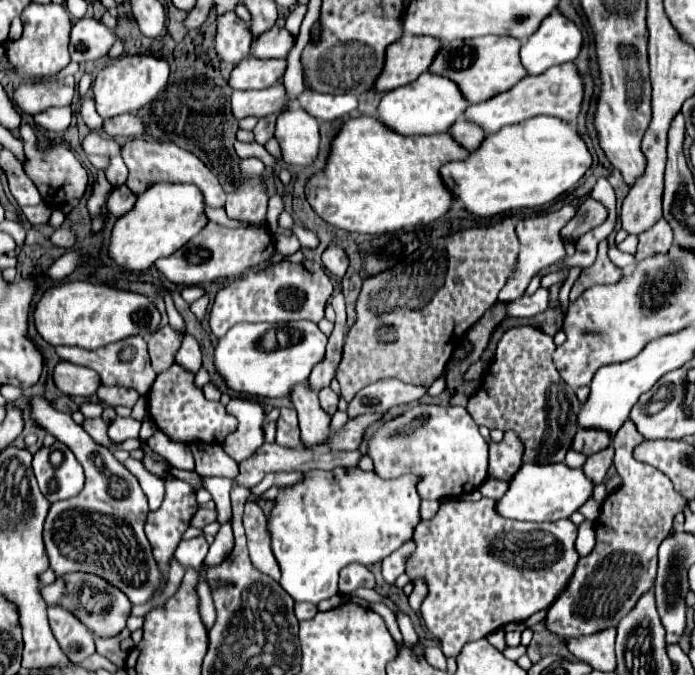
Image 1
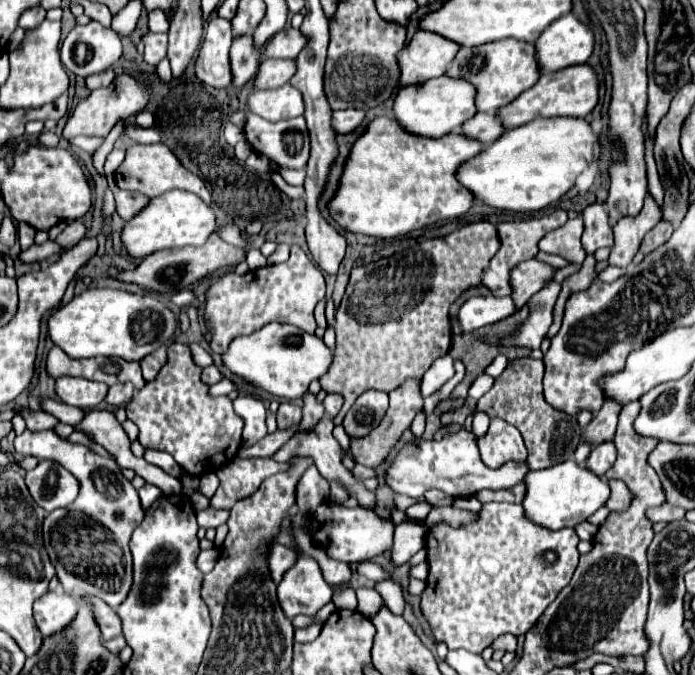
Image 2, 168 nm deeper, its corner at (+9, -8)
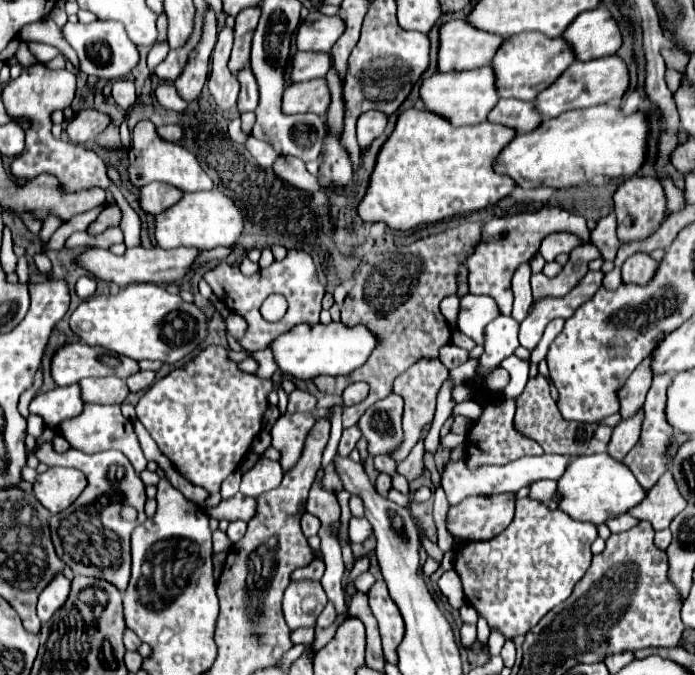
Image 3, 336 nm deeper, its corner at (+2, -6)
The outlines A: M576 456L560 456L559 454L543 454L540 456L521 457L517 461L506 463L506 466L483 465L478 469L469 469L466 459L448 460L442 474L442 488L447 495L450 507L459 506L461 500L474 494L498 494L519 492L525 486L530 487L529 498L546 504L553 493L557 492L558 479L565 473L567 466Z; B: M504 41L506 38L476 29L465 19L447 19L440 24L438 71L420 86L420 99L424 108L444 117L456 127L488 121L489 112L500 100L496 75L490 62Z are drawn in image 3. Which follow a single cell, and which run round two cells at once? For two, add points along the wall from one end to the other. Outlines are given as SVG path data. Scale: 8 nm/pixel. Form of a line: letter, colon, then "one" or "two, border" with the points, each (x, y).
A: two, border (557, 480), (542, 478), (529, 484)
B: two, border (489, 65), (485, 64), (476, 68), (448, 72), (437, 71)

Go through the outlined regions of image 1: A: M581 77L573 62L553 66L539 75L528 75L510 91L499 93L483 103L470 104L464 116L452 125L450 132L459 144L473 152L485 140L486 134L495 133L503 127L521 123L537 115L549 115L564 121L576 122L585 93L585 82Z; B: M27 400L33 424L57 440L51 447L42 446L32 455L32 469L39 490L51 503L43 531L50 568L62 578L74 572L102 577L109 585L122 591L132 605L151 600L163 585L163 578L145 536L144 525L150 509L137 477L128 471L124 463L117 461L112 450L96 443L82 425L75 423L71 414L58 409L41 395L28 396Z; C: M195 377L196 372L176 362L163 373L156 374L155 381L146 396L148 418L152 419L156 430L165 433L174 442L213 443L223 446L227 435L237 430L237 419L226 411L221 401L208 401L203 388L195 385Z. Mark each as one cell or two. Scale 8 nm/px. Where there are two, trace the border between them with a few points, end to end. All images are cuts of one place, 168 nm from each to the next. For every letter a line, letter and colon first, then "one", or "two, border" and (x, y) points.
A: two, border (464, 116), (475, 122), (486, 133)
B: two, border (57, 440), (71, 451), (82, 467), (85, 479), (81, 490), (74, 496), (51, 504)
C: one

